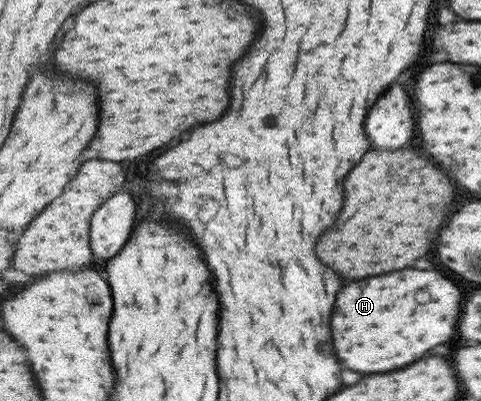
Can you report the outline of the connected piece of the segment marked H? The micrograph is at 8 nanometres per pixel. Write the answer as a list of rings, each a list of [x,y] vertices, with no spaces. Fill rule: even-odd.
[[[402,269],[360,279],[344,287],[340,299],[336,299],[332,339],[346,369],[360,373],[394,371],[424,357],[432,347],[446,343],[456,333],[460,305],[460,289],[436,271]],[[418,291],[430,291],[432,299],[424,305],[416,303],[414,295]]]

